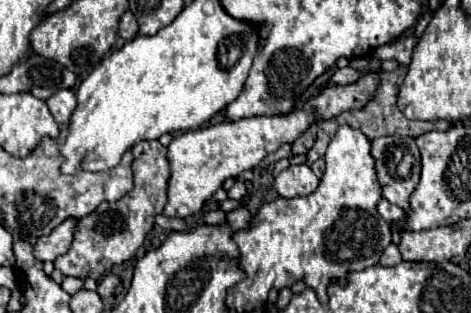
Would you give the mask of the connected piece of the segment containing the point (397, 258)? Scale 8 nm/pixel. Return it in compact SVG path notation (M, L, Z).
M390 244L390 246L384 250L384 254L382 254L382 258L380 258L380 264L382 264L382 266L394 266L394 264L400 264L400 262L402 262L402 256L400 256L398 246L396 246L396 244Z

